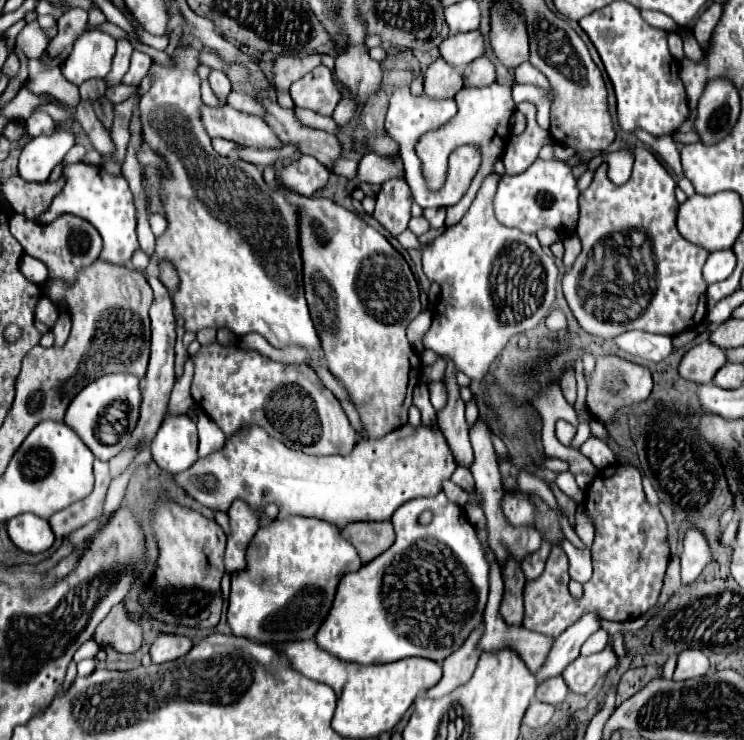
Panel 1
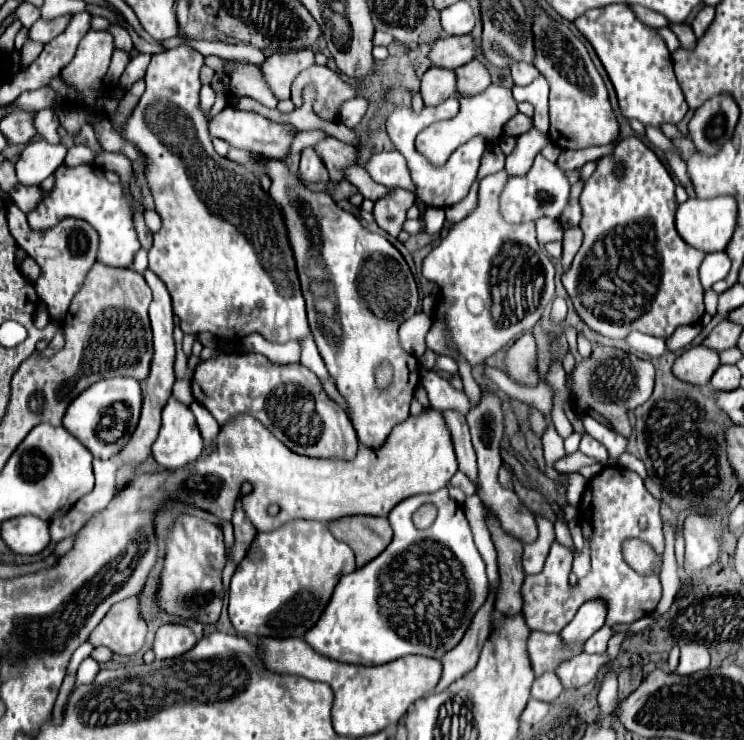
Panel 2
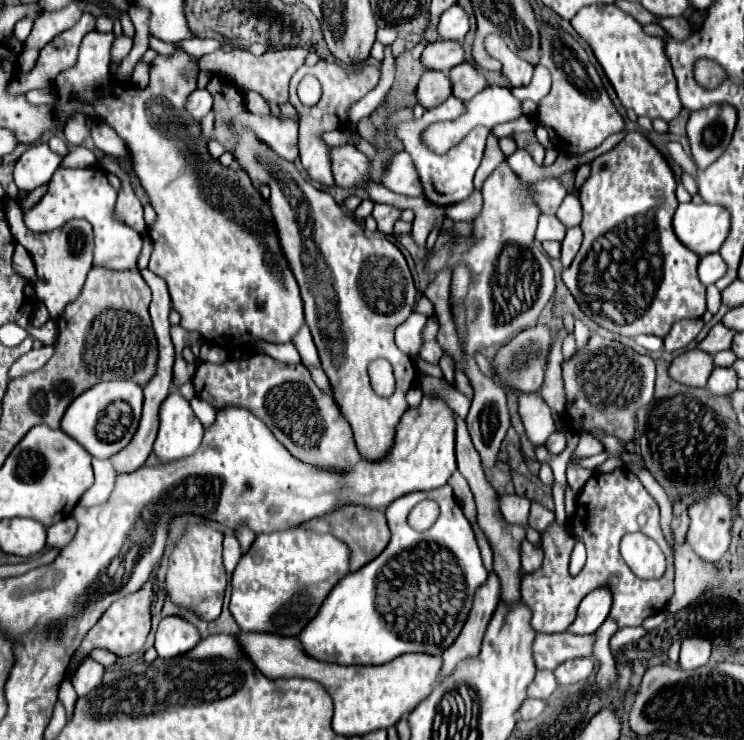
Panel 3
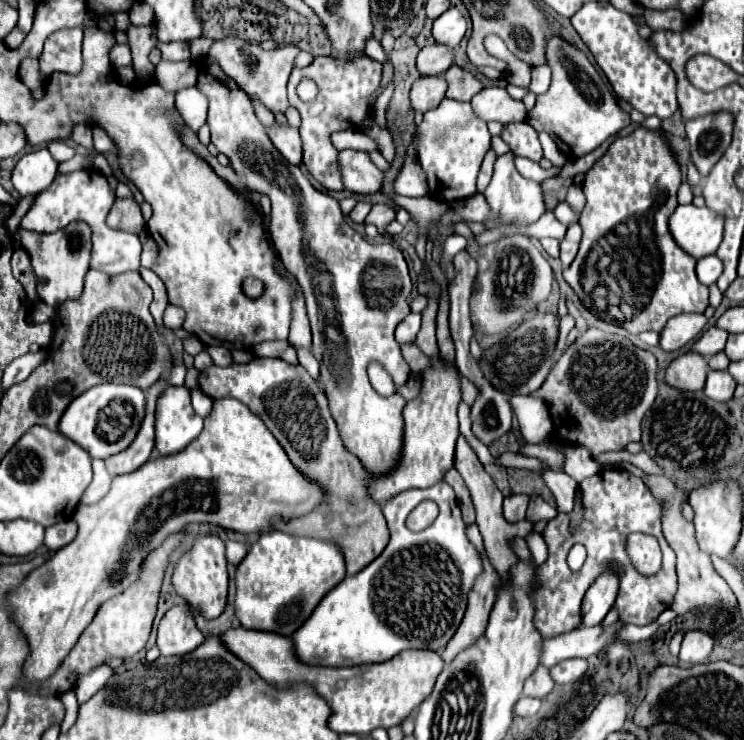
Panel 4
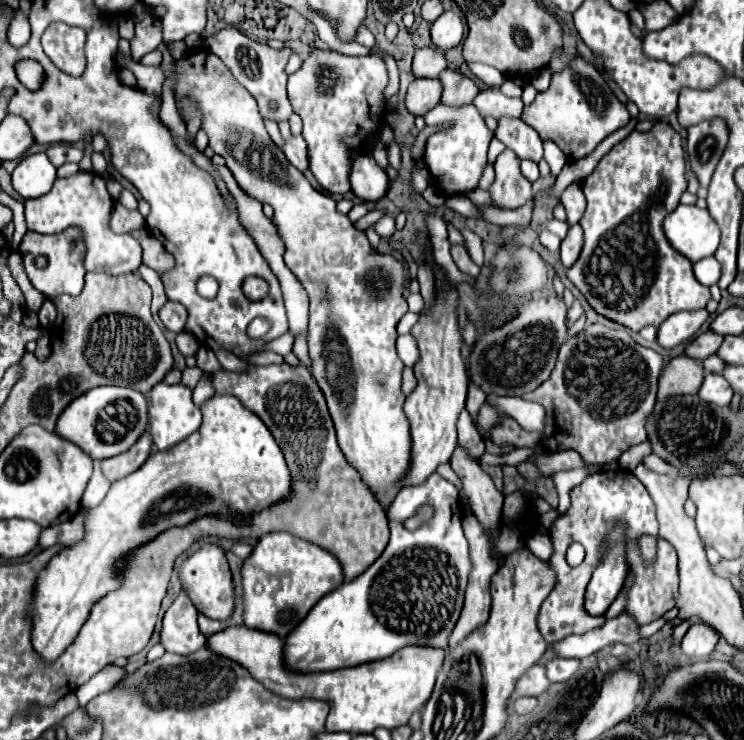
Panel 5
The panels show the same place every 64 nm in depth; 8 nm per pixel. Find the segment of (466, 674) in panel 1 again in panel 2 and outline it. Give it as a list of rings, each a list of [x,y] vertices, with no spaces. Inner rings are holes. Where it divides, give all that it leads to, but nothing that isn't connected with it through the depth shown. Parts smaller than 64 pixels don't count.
[[[490,592],[484,608],[480,608],[480,612],[476,612],[468,632],[464,634],[464,640],[460,640],[460,644],[456,648],[452,648],[452,652],[446,652],[442,656],[444,672],[442,672],[438,686],[434,688],[434,694],[444,692],[452,682],[464,678],[476,666],[484,640],[488,638],[488,632],[490,632],[488,620],[492,616],[492,610],[494,610],[494,596]]]

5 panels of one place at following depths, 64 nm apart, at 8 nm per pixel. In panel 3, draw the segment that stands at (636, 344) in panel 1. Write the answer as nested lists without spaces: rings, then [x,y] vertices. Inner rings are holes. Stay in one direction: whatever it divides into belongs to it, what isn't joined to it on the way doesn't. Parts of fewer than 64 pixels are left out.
[[[642,334],[642,336],[634,336],[634,342],[650,352],[660,352],[664,350],[664,342],[662,338],[656,338],[656,336],[648,336],[648,334]]]

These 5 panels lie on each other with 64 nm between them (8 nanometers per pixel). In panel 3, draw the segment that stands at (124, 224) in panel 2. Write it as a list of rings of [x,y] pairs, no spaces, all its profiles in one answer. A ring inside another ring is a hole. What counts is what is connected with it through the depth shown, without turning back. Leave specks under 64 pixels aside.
[[[100,166],[90,168],[58,168],[48,184],[48,192],[42,200],[24,214],[24,222],[32,232],[48,232],[60,228],[72,218],[84,218],[94,228],[94,266],[110,270],[132,270],[136,268],[138,254],[142,250],[142,238],[136,230],[116,218],[116,196],[118,192],[108,184],[106,172]]]

